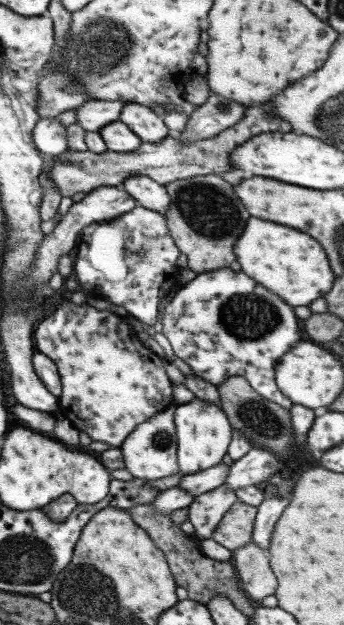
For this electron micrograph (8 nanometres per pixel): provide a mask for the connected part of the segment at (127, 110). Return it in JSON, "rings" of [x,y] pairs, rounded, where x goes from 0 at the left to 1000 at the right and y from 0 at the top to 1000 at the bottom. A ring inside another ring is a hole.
{"rings":[[[372,165],[355,170],[343,192],[407,222],[410,227],[459,229],[488,216],[488,206],[471,195],[471,187],[448,182],[436,173]]]}

